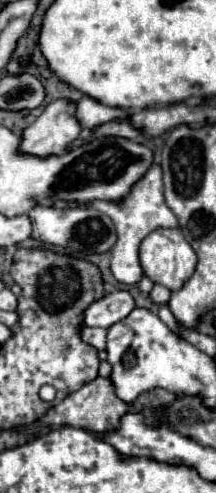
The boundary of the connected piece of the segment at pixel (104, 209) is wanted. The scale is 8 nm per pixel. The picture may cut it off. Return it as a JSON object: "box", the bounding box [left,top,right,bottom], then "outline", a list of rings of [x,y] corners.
{"box":[53,165,177,285],"outline":[[[153,165],[121,201],[91,201],[91,203],[77,203],[77,201],[57,201],[53,203],[57,209],[71,209],[71,207],[93,207],[105,215],[109,215],[117,229],[117,243],[111,249],[111,271],[117,281],[125,285],[135,285],[143,277],[143,269],[139,263],[139,245],[141,241],[155,231],[157,227],[177,227],[177,217],[165,205],[163,199],[163,181],[161,181],[161,167]]]}

